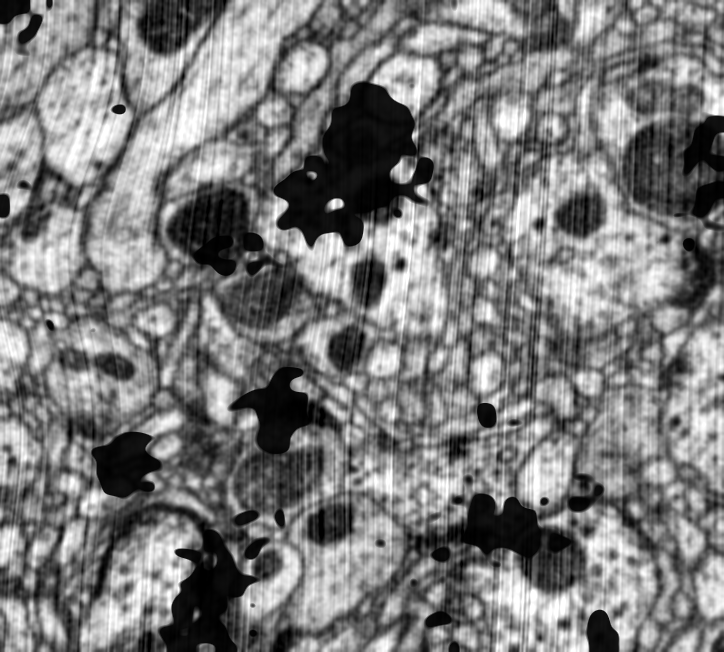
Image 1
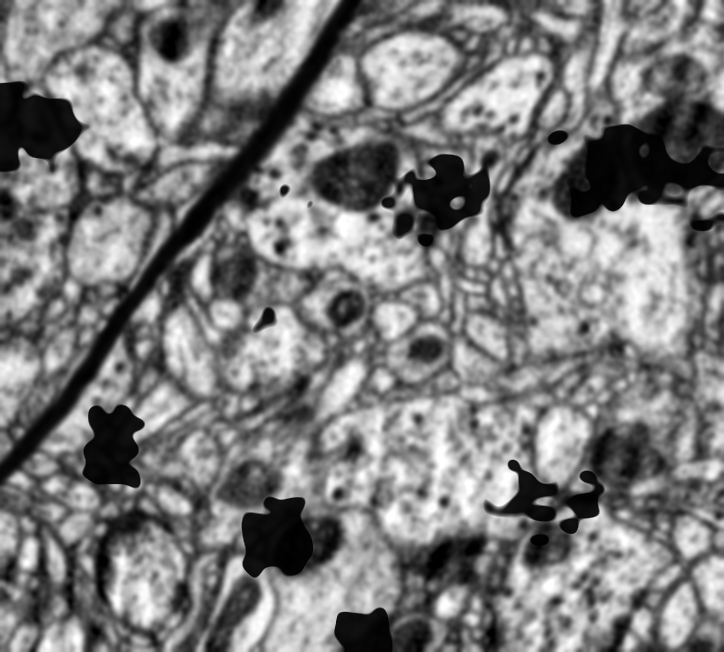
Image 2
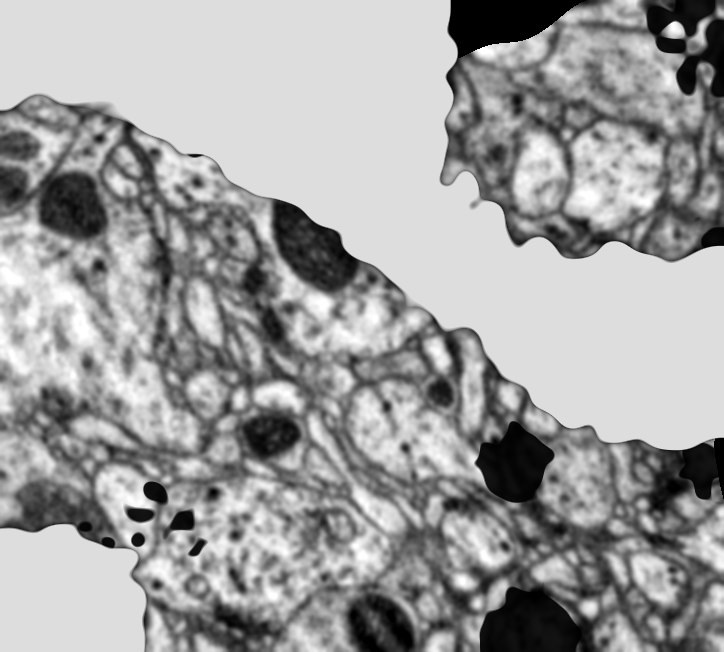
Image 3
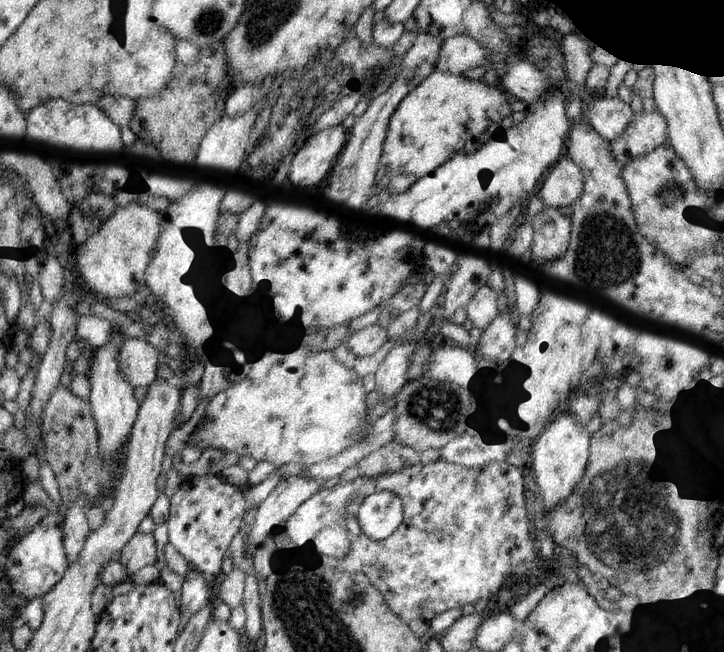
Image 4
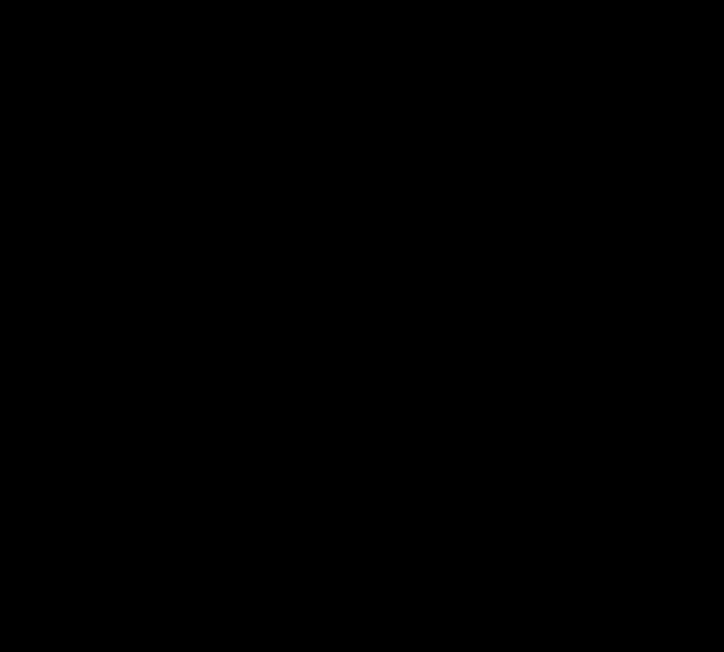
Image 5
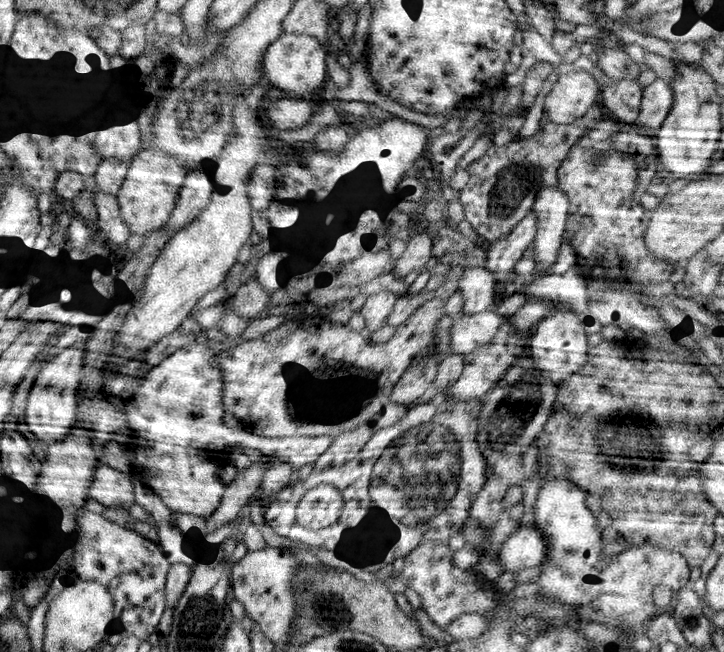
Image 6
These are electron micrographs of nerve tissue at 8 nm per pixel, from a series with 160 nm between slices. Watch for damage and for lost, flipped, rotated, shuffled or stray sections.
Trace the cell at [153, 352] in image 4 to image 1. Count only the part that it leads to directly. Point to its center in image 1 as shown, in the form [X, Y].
[156, 323]

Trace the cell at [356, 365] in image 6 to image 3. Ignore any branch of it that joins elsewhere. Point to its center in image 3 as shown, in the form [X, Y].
[393, 425]

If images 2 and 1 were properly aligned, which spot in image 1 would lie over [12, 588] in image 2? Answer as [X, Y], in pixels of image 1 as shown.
[8, 598]

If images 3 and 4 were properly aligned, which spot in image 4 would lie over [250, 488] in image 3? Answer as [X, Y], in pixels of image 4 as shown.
[451, 467]

